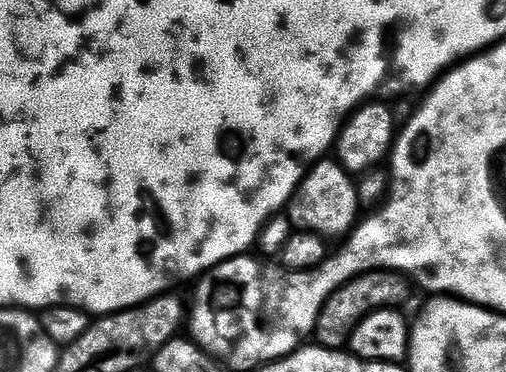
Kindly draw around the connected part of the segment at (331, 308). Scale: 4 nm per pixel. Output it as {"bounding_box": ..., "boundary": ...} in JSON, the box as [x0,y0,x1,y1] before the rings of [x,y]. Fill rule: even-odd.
{"bounding_box":[316,270,411,351],"boundary":[[[372,270],[369,274],[360,274],[358,278],[351,279],[346,286],[339,288],[339,292],[330,296],[319,312],[316,341],[327,350],[344,351],[355,328],[367,316],[377,310],[404,307],[404,302],[409,298],[409,286],[411,287],[410,279],[396,270]]]}

